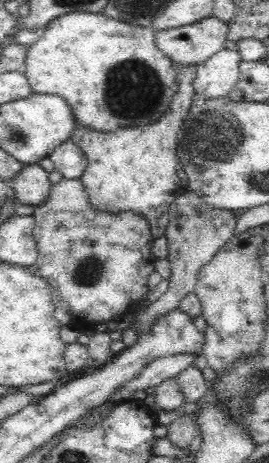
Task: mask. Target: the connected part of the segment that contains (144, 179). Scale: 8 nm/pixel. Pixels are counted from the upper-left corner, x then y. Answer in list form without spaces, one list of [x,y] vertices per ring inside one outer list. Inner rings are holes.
[[[173,62],[178,90],[173,94],[168,112],[148,125],[115,129],[110,133],[95,132],[77,124],[70,141],[86,154],[87,168],[82,185],[90,205],[99,212],[117,214],[132,212],[146,219],[154,239],[165,236],[169,224],[168,209],[174,200],[188,192],[188,182],[177,158],[177,134],[186,120],[193,100],[197,96],[193,87],[197,65],[179,65]]]

